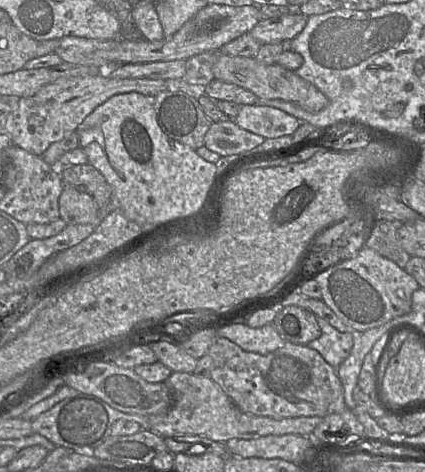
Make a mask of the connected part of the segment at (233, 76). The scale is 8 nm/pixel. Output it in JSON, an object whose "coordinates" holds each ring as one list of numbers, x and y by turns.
{"coordinates":[[222,54,213,66,214,78,242,87,254,93,258,99,280,99,299,105,304,110,316,113,329,104,329,99,313,84,301,78,295,71,275,63,267,65,255,57,234,57]]}

